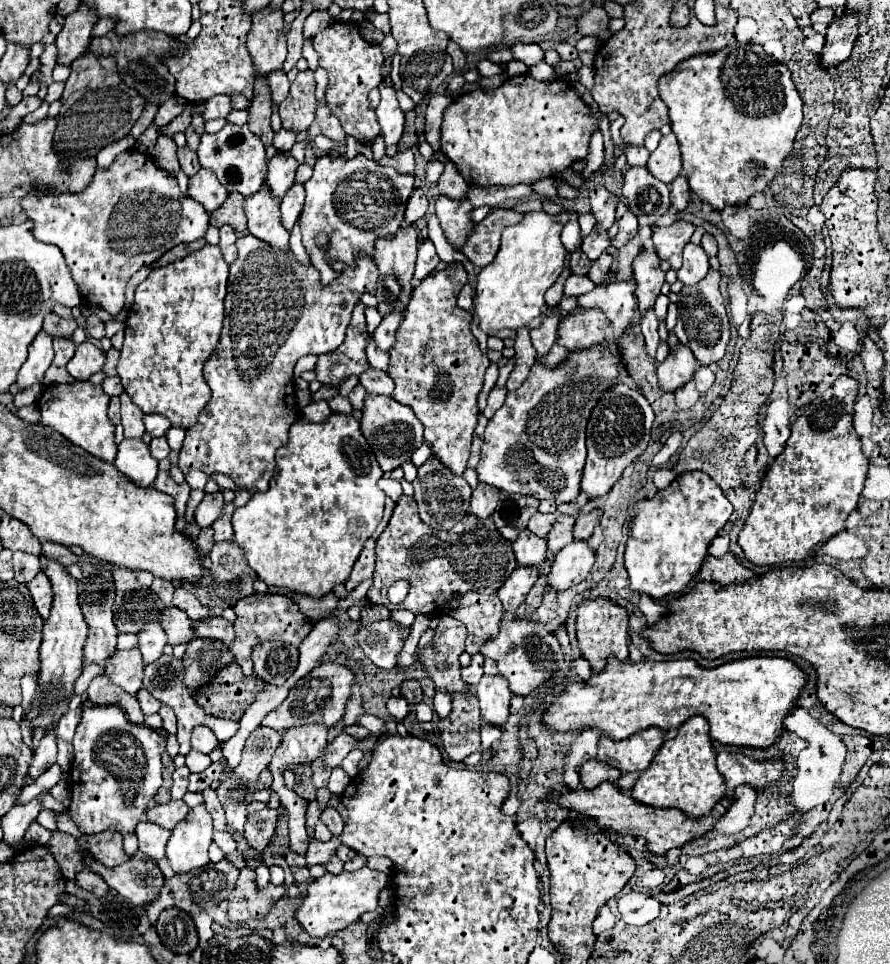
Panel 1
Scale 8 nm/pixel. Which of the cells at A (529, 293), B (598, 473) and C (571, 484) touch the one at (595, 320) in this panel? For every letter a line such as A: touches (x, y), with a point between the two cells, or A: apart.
A: apart
B: apart
C: touches (588, 348)

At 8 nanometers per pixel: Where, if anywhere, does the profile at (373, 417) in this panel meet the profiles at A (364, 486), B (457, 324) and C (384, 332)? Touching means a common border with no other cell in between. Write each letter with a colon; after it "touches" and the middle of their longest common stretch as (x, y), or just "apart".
A: touches (371, 448)
B: touches (414, 415)
C: apart

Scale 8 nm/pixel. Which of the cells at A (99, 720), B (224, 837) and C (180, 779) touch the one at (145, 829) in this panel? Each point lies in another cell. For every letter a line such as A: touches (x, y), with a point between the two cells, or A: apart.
A: touches (138, 823)
B: apart
C: apart

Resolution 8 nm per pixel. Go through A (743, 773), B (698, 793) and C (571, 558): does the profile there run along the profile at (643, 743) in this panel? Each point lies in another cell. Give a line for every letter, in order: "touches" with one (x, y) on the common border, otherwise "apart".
A: apart
B: touches (654, 756)
C: apart

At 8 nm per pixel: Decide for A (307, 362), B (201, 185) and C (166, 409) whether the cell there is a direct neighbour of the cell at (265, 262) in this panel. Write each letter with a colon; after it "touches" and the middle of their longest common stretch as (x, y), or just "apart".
A: touches (298, 359)
B: apart
C: touches (213, 352)

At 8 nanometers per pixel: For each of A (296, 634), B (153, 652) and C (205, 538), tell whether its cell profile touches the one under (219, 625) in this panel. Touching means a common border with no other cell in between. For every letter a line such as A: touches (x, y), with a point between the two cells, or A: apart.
A: touches (234, 635)
B: apart
C: apart

